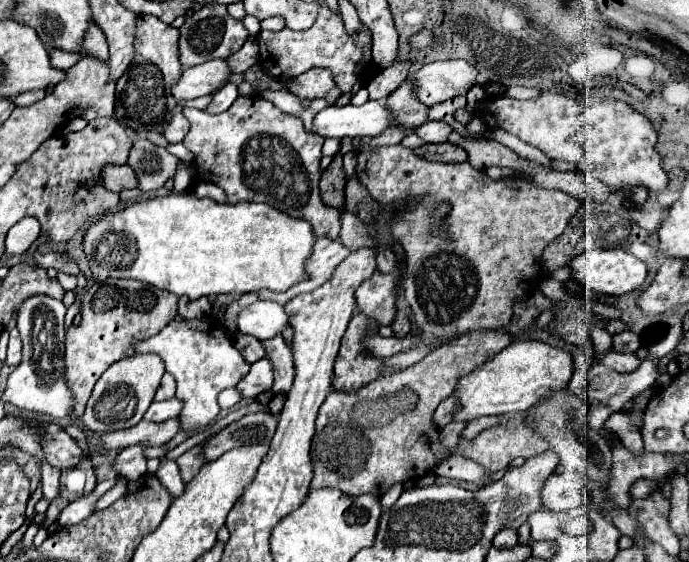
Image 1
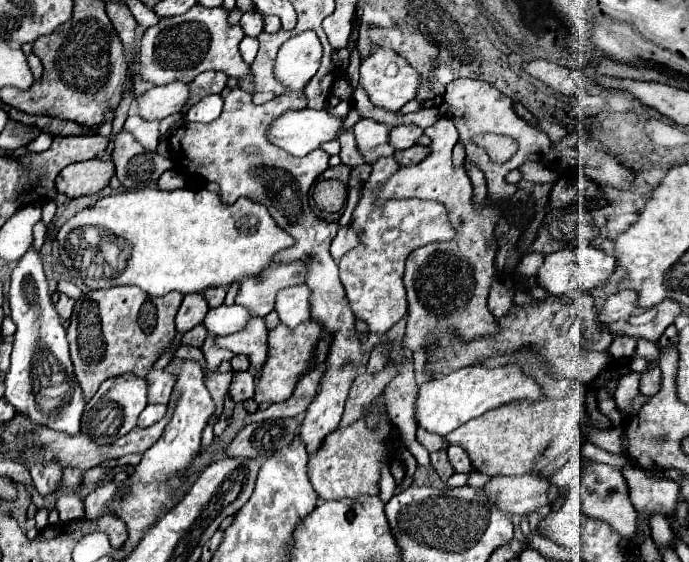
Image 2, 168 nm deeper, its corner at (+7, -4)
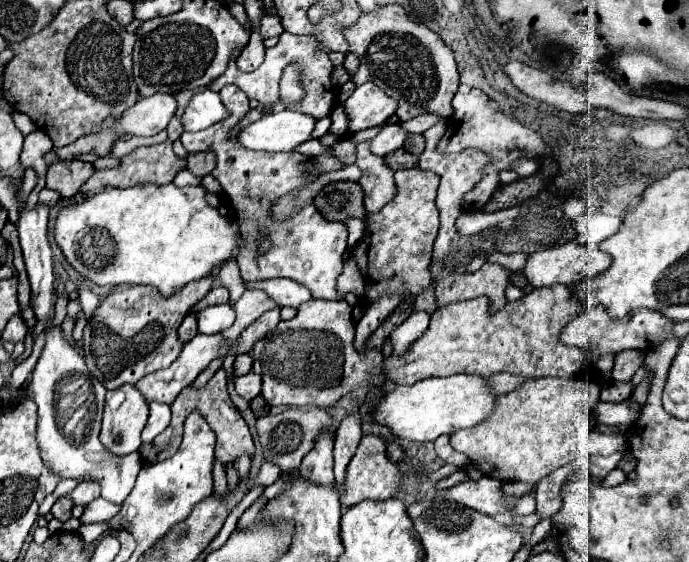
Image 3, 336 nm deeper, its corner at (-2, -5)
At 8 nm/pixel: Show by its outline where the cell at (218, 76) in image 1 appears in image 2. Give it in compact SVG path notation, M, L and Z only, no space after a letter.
M172 81L168 85L156 85L138 97L138 115L144 119L164 119L182 111L190 99L190 83Z

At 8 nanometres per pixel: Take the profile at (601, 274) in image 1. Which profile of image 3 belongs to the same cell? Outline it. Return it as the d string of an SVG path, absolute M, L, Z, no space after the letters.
M565 242L565 244L551 246L551 248L545 248L545 250L539 250L539 252L533 252L531 256L527 256L523 274L533 288L543 288L543 286L553 286L553 284L575 286L585 278L601 274L609 264L611 264L611 256L607 256L605 252L593 250L593 248L583 248L577 242Z

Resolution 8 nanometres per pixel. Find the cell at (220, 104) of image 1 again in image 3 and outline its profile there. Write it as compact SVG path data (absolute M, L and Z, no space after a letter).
M205 88L191 98L191 102L187 104L187 108L181 116L181 122L183 122L185 130L203 130L203 128L209 128L211 124L223 120L227 114L229 112L223 106L219 94Z

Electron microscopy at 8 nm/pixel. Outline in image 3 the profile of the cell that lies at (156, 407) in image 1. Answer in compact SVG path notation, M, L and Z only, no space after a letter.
M149 402L149 420L147 420L147 426L141 434L143 444L149 444L157 434L161 434L167 428L169 420L171 420L171 410L167 404Z

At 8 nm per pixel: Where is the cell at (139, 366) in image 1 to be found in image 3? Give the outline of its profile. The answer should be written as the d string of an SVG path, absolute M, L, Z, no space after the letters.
M131 384L121 386L117 392L123 394L123 402L119 404L117 410L111 410L109 408L111 404L105 406L103 428L99 438L109 452L123 456L139 450L141 430L145 428L149 408L147 400L143 400L139 390L133 388Z

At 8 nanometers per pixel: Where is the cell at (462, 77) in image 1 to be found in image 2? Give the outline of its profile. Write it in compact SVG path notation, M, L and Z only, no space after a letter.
M372 47L370 55L362 59L360 83L368 91L370 101L374 105L390 109L390 111L400 111L408 101L412 101L416 97L418 87L420 87L420 75L418 75L418 71L414 71L414 67L410 67L394 51L382 49L382 47Z

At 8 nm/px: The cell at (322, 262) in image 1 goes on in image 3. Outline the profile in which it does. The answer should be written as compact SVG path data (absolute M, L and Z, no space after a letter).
M245 290L245 294L233 304L235 308L235 324L227 328L227 332L221 332L223 340L231 344L239 332L243 332L251 322L255 322L263 312L275 308L277 304L261 290Z

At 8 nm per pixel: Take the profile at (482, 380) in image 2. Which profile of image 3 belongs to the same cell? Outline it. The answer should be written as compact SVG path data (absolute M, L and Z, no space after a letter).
M455 374L447 378L427 378L411 386L395 386L373 406L373 420L381 426L387 426L395 438L415 440L415 442L433 442L441 434L451 434L453 430L469 428L493 412L495 394L487 386L487 380L481 376Z

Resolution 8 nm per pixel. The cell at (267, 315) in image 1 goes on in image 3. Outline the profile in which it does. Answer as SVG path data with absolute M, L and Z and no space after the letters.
M229 304L209 306L197 314L197 324L199 324L201 334L217 334L229 328L233 320L235 320L235 310Z

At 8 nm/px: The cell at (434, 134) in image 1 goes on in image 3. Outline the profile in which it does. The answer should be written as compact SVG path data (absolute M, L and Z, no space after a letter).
M385 124L379 134L371 140L371 152L375 156L385 156L397 148L401 148L405 142L405 130L399 124Z

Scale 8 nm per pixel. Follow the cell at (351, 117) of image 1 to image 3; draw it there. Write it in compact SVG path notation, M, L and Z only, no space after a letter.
M283 110L261 116L257 122L243 128L237 140L251 150L283 152L283 150L293 150L301 142L309 140L313 128L315 128L313 116Z

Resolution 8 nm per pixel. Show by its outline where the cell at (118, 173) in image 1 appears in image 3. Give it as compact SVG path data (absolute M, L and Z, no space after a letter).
M55 160L47 170L47 188L57 190L63 198L77 194L83 182L93 174L93 166L83 160Z

